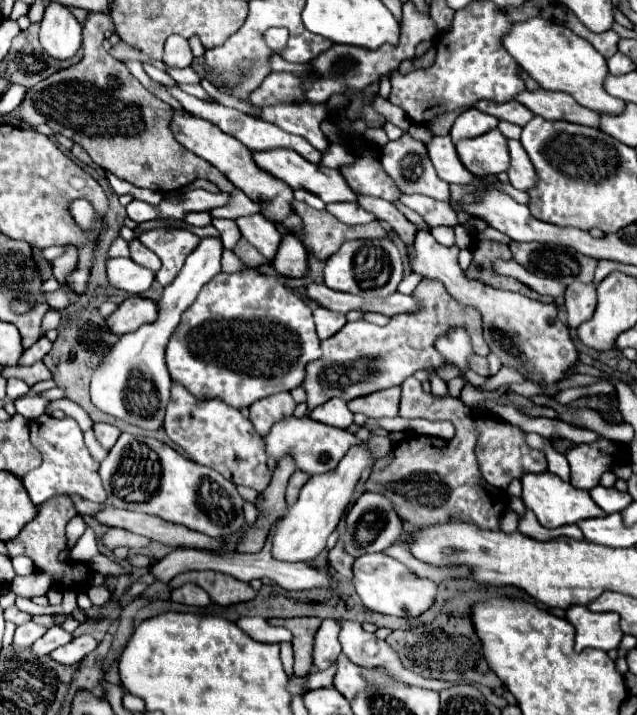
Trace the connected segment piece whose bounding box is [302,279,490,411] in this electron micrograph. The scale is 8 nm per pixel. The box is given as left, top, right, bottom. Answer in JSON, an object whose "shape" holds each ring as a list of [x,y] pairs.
{"shape":[[[420,281],[414,297],[422,301],[422,309],[408,315],[394,315],[388,325],[380,327],[366,319],[346,323],[338,333],[320,341],[322,357],[306,365],[304,391],[308,397],[308,411],[332,397],[350,401],[372,391],[402,385],[406,377],[418,369],[440,367],[444,359],[434,349],[434,339],[444,335],[450,327],[464,325],[472,333],[472,345],[478,355],[488,355],[488,345],[482,339],[482,315],[474,307],[454,301],[452,295],[438,281]]]}

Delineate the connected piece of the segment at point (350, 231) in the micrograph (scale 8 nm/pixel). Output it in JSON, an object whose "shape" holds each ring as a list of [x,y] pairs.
{"shape":[[[294,201],[294,211],[302,217],[304,229],[298,233],[308,253],[314,253],[318,259],[328,259],[340,249],[344,241],[352,239],[384,239],[388,233],[380,227],[380,221],[374,219],[368,225],[344,225],[336,221],[328,211],[316,211],[306,203]]]}

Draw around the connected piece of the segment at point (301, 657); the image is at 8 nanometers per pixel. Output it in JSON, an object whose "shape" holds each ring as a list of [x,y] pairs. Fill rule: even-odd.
{"shape":[[[294,617],[294,619],[268,619],[270,625],[282,625],[292,631],[294,647],[294,675],[302,677],[312,667],[312,637],[320,627],[320,617]]]}

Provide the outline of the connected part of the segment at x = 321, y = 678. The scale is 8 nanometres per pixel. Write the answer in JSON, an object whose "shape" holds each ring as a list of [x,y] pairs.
{"shape":[[[330,665],[328,669],[324,669],[324,671],[312,669],[312,675],[310,675],[310,679],[308,679],[308,683],[306,683],[304,691],[308,691],[308,689],[318,689],[318,687],[328,687],[328,685],[332,685],[332,677],[334,677],[334,667],[332,667],[332,665]]]}

